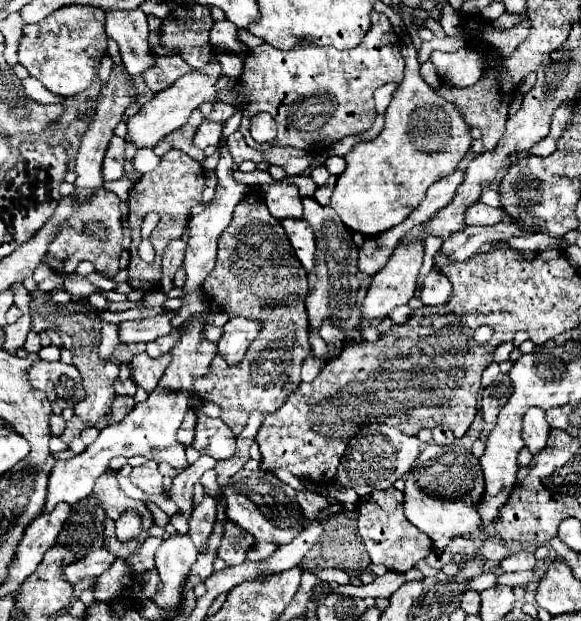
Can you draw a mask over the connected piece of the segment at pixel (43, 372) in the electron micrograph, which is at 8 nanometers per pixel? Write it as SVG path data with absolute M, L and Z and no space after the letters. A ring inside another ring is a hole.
M38 361L28 369L30 383L48 393L52 405L66 409L84 399L84 387L80 373L74 365L66 365L62 361Z

